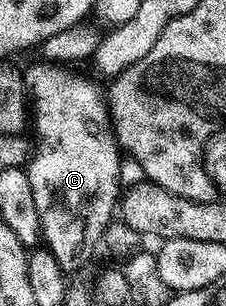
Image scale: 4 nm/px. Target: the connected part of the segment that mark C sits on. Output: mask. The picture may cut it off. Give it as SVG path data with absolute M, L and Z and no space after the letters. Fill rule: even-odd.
M35 61L29 68L24 68L23 78L28 91L31 96L31 123L37 126L37 135L41 138L41 144L37 147L37 153L28 160L27 170L29 172L29 180L31 181L31 194L35 197L35 209L39 209L39 225L41 226L41 238L44 246L48 247L49 252L55 257L55 261L61 266L61 270L65 273L77 271L89 258L93 255L93 250L99 247L102 242L102 235L107 229L109 223L115 219L115 208L119 203L119 193L117 191L121 187L120 183L120 167L123 158L122 152L119 150L116 140L111 132L111 125L109 122L109 111L107 108L107 99L99 88L91 83L85 81L74 81L72 75L69 73L70 68L65 65L58 65L55 63L43 63Z

